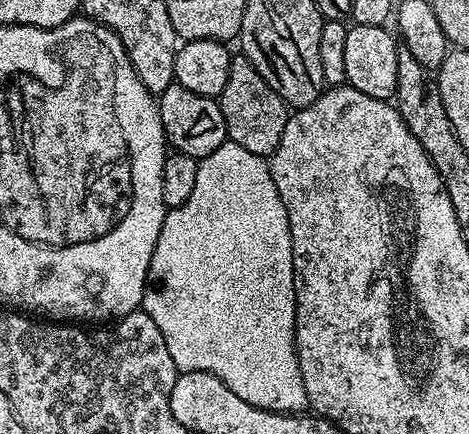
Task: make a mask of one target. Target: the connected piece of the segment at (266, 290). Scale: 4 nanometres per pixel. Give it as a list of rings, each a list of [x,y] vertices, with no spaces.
[[[227,140],[212,155],[201,158],[196,171],[196,183],[192,186],[192,195],[180,203],[180,207],[169,210],[160,227],[160,239],[156,239],[156,247],[152,251],[152,259],[146,276],[146,294],[142,297],[141,308],[160,327],[160,335],[164,335],[164,343],[168,343],[168,355],[172,355],[172,363],[176,363],[179,373],[211,373],[216,375],[244,403],[263,409],[269,413],[293,413],[302,415],[307,412],[308,402],[304,391],[304,381],[300,379],[300,363],[296,359],[294,346],[294,324],[296,323],[296,295],[294,294],[294,260],[292,259],[292,235],[288,223],[288,211],[284,211],[284,203],[280,199],[280,191],[276,191],[276,183],[272,183],[270,162],[260,155],[252,155],[252,151],[244,151],[232,140]]]

